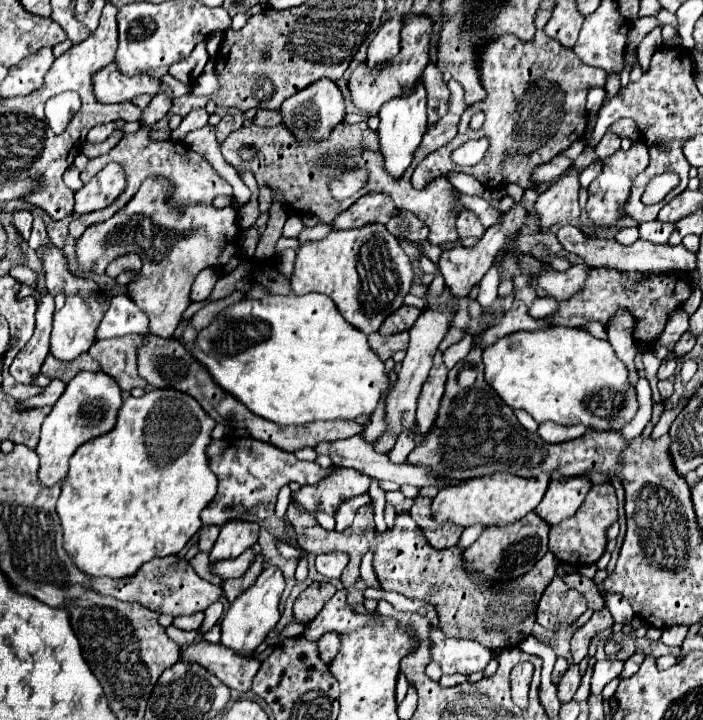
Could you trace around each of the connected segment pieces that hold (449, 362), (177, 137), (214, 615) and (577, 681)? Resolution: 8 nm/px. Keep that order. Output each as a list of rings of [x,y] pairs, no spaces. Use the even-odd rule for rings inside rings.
[[[466,334],[462,342],[458,342],[450,346],[446,351],[443,352],[443,362],[448,368],[452,369],[460,360],[465,358],[471,349],[472,336]]]
[[[196,108],[196,110],[192,110],[192,112],[182,120],[180,128],[172,132],[172,136],[170,136],[172,142],[182,142],[182,138],[184,138],[188,132],[206,126],[206,122],[208,122],[208,114],[206,114],[204,108]]]
[[[216,602],[216,604],[212,604],[210,608],[206,608],[206,612],[204,612],[204,622],[202,622],[202,632],[208,632],[216,622],[218,622],[218,618],[222,616],[222,602]]]
[[[570,666],[566,673],[557,684],[558,700],[564,704],[566,700],[572,700],[577,689],[581,684],[582,676],[579,672],[579,666]]]

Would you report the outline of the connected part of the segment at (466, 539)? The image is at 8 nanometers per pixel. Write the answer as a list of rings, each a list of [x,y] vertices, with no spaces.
[[[466,528],[464,532],[462,532],[462,536],[460,536],[460,540],[458,540],[458,548],[462,548],[462,550],[466,550],[478,536],[480,536],[480,532],[482,532],[484,528]]]

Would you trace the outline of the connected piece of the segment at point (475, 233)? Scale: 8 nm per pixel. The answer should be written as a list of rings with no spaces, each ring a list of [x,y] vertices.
[[[462,208],[460,214],[458,214],[458,224],[456,224],[456,228],[458,228],[458,234],[460,234],[460,236],[472,236],[472,238],[482,238],[484,232],[486,232],[486,228],[482,228],[478,216],[474,216],[472,212],[468,212],[468,210],[464,210],[464,208]]]

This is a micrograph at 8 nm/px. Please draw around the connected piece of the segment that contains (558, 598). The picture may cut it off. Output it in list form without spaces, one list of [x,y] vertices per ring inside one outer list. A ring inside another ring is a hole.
[[[556,576],[542,594],[536,609],[536,622],[550,632],[566,630],[586,612],[586,600],[580,592],[568,588],[560,576]]]

